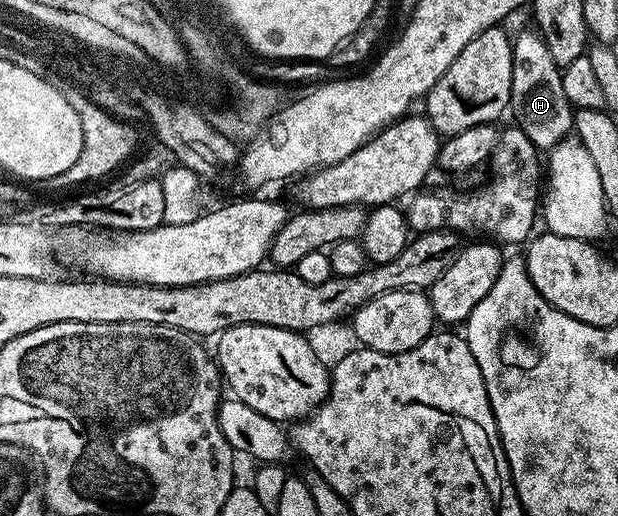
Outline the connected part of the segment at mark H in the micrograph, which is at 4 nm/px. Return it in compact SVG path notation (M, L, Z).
M529 27L512 41L513 77L510 83L511 112L526 137L540 150L550 150L574 129L574 113L561 83L562 69L551 55L540 33Z

